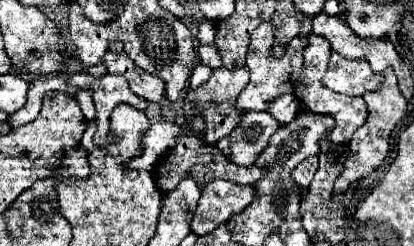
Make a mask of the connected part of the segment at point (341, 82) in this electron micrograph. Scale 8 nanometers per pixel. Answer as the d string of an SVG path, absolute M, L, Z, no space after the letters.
M332 52L328 70L322 78L322 86L348 96L364 96L366 92L374 92L378 86L382 86L382 82L384 78L380 74L374 74L366 60L346 60L336 52Z

